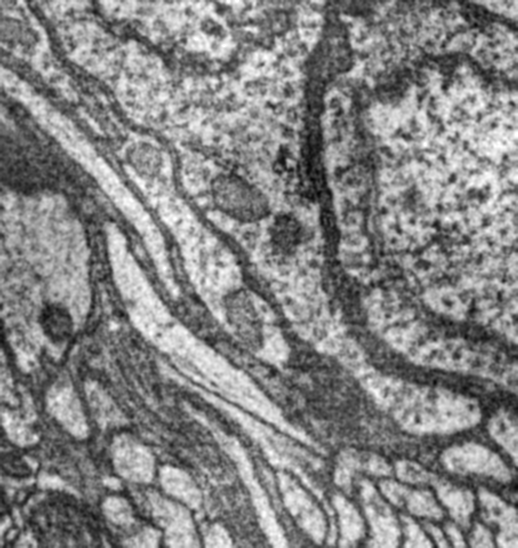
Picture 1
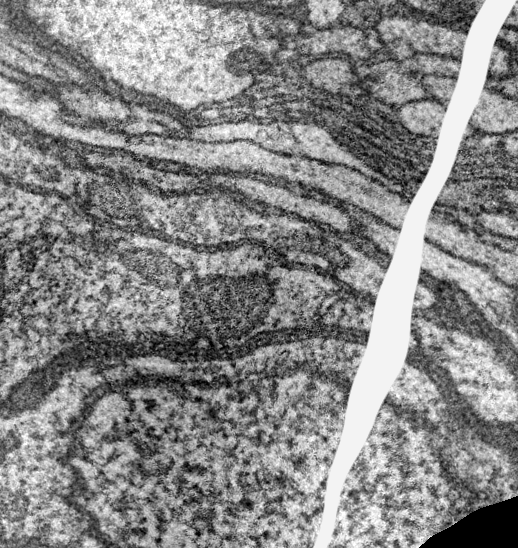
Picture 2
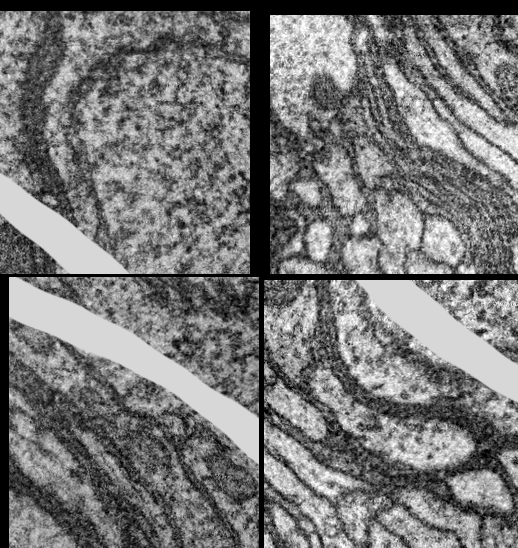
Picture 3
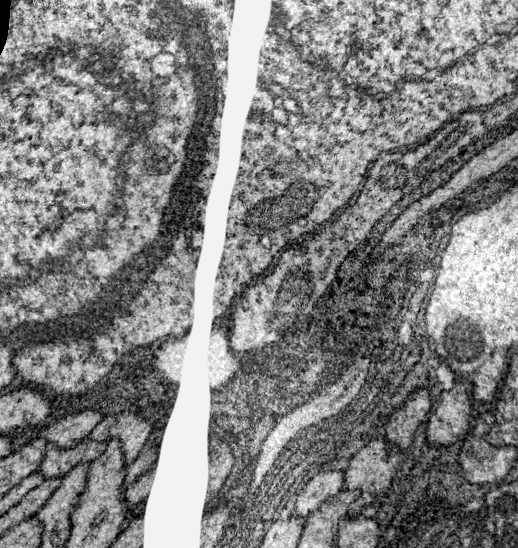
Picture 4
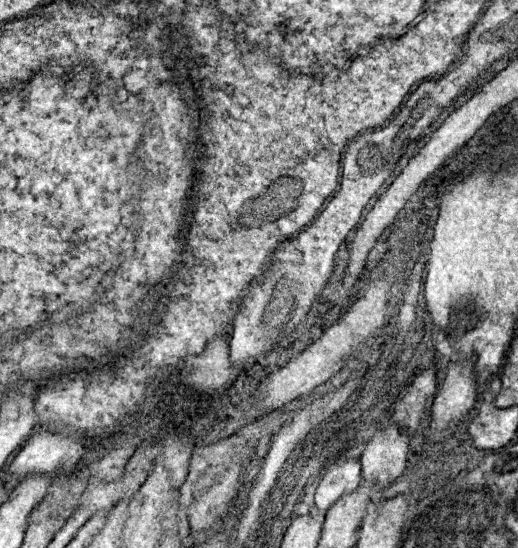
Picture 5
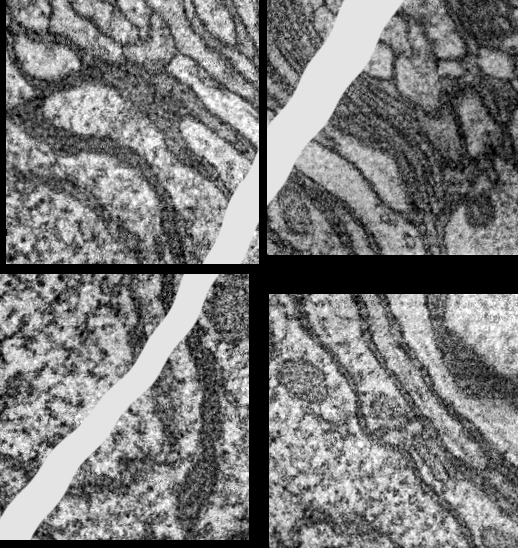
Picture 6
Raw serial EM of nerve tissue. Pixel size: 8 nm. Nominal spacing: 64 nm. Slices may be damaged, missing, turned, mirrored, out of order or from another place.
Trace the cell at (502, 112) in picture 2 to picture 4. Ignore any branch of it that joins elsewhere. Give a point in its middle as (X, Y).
(318, 532)

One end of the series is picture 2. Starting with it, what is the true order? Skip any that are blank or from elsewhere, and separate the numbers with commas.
2, 3, 6, 1, 5, 4

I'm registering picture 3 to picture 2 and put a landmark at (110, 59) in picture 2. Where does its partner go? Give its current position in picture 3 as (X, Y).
(18, 513)

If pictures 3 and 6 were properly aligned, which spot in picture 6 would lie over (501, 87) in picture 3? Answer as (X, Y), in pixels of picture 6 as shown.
(303, 203)

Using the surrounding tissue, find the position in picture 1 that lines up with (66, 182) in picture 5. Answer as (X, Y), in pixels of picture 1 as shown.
(451, 182)

